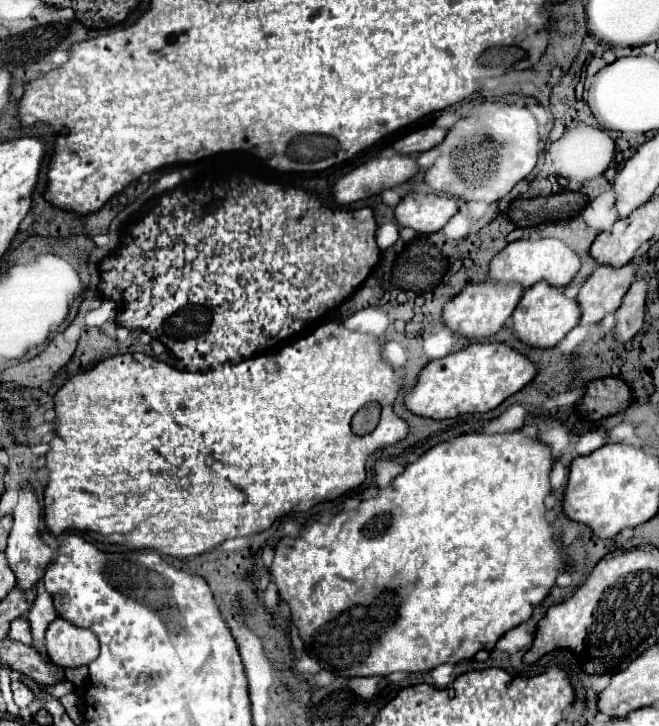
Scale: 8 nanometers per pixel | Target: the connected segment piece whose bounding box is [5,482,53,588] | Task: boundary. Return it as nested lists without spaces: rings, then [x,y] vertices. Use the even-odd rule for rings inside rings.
[[[23,484],[21,492],[19,492],[19,502],[13,510],[13,528],[9,534],[9,542],[7,542],[7,560],[11,564],[11,570],[17,576],[17,584],[21,588],[31,588],[33,584],[37,584],[43,578],[43,568],[47,568],[47,560],[51,560],[53,552],[51,548],[43,542],[39,526],[41,526],[41,506],[35,494],[35,488],[31,484]]]

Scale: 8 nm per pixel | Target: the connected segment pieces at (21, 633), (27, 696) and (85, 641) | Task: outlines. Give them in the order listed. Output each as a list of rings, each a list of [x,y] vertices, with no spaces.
[[[25,618],[13,620],[13,622],[11,622],[11,630],[9,630],[9,638],[31,646],[31,644],[33,644],[33,636],[31,636],[31,626],[29,626],[29,622],[27,622]]]
[[[13,680],[13,682],[11,682],[11,690],[13,690],[15,704],[17,704],[21,710],[23,710],[23,708],[27,708],[27,706],[35,700],[35,696],[33,696],[31,688],[29,688],[29,686],[25,686],[21,680]]]
[[[57,618],[45,632],[47,654],[55,664],[79,666],[99,656],[99,640],[89,628],[79,628],[65,618]]]

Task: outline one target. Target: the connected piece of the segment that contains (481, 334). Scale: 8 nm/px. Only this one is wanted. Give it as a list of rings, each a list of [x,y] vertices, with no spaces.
[[[491,282],[469,284],[463,292],[459,292],[453,300],[449,300],[445,304],[443,322],[447,328],[451,328],[453,332],[457,332],[469,340],[489,338],[507,324],[513,310],[517,308],[523,292],[525,292],[525,288],[521,284],[491,284]]]

